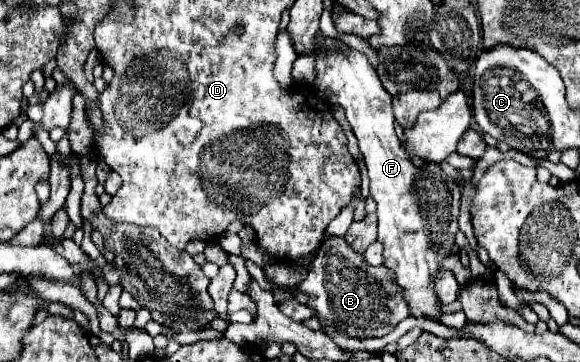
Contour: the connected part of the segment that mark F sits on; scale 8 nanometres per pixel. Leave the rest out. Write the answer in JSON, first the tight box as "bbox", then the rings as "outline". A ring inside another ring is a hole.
{"bbox":[316,49,460,321],"outline":[[[354,49],[334,51],[320,55],[316,61],[316,89],[328,103],[338,103],[346,111],[346,119],[352,125],[354,135],[358,137],[360,153],[366,159],[368,177],[370,177],[370,195],[376,201],[378,215],[378,241],[384,245],[384,265],[394,271],[396,283],[404,291],[404,301],[410,307],[412,317],[424,317],[430,321],[438,321],[442,315],[442,303],[434,289],[434,281],[442,269],[442,261],[452,255],[452,247],[456,243],[454,235],[458,233],[458,213],[460,213],[460,189],[442,189],[442,169],[438,163],[424,161],[416,167],[412,157],[402,147],[396,131],[394,131],[394,113],[392,113],[392,97],[386,93],[376,71],[368,63],[366,55]]]}

